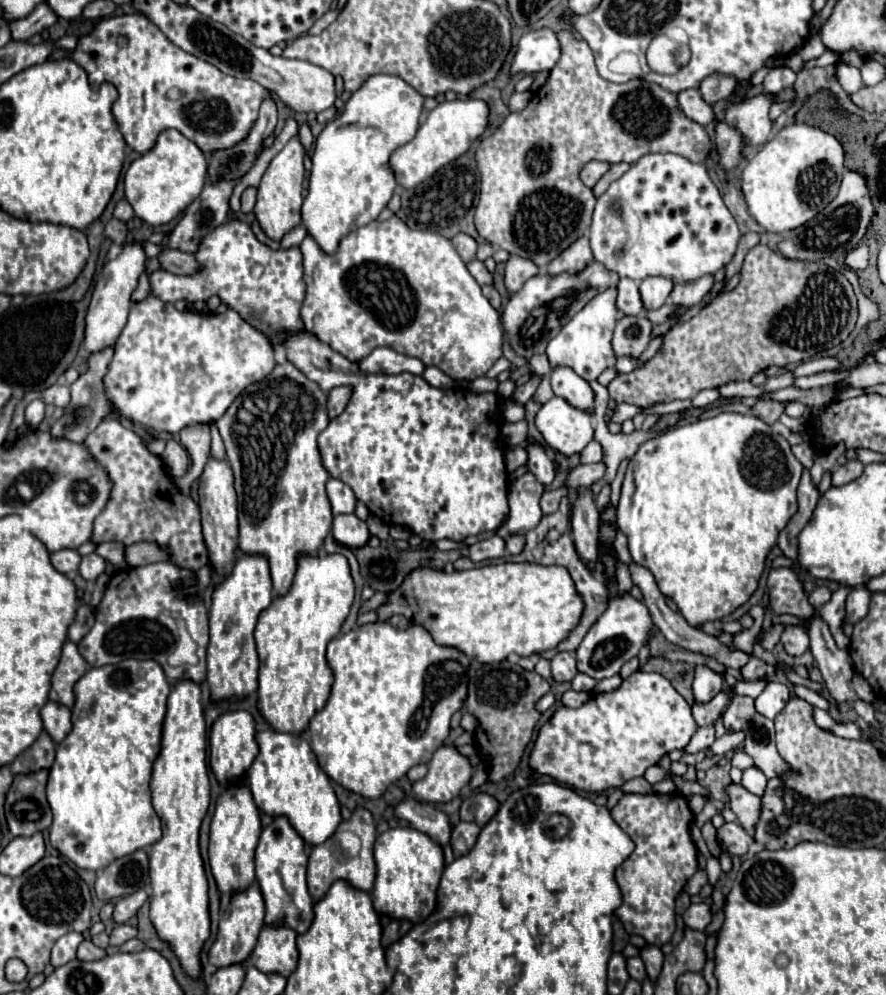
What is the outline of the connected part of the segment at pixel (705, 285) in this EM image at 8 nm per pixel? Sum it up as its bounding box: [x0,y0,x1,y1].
[670,275,714,305]

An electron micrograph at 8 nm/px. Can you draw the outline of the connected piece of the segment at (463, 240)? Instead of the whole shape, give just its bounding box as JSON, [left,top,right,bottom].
[452,233,476,263]

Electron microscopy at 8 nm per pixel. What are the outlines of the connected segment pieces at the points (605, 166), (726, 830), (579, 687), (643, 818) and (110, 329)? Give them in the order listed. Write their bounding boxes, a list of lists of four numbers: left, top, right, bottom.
[[580,161,610,187],[716,823,752,857],[572,673,598,691],[612,793,696,947],[86,241,146,353]]

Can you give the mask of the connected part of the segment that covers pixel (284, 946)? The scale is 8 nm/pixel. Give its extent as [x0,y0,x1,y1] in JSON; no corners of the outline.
[250,927,298,977]

